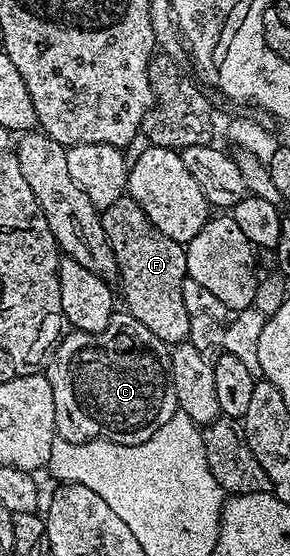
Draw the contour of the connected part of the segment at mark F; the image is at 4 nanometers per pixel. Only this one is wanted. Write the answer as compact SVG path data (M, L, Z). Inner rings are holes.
M126 195L115 199L101 213L105 240L115 255L117 276L121 293L125 296L124 308L147 331L172 347L182 344L189 336L189 312L183 307L183 283L187 276L185 245L175 239L167 239L151 219Z

